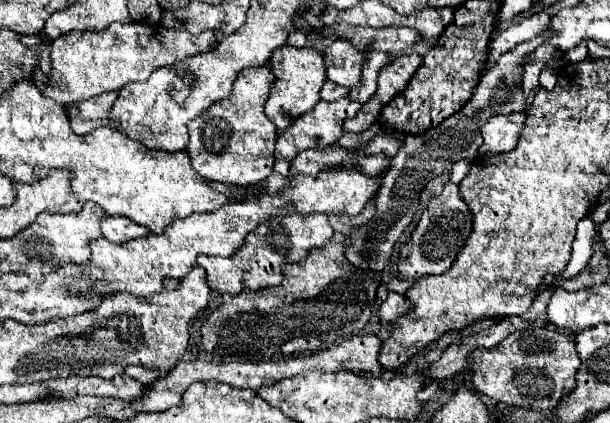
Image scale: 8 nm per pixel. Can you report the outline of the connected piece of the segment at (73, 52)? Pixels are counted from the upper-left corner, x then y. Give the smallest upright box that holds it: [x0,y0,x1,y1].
[43,23,211,107]

